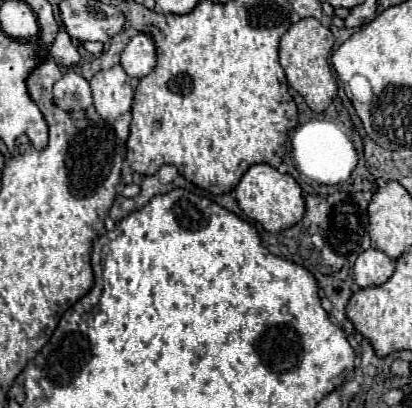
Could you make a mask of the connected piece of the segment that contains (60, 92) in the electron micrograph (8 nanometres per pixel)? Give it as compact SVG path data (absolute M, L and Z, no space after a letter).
M67 71L53 87L55 103L67 111L87 109L93 103L93 93L89 81L85 81L79 73Z

